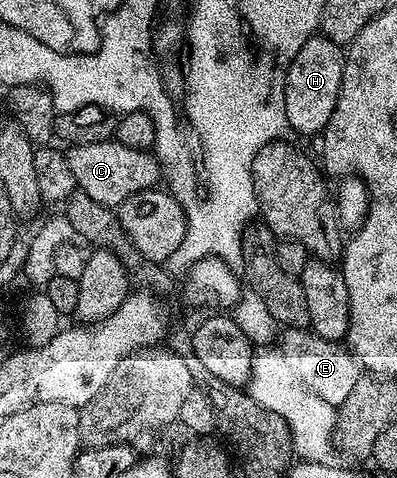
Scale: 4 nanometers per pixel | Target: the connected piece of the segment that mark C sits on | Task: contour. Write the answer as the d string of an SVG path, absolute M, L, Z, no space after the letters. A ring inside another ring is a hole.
M121 141L82 143L67 150L70 171L74 174L76 188L95 202L109 207L118 207L130 195L138 191L155 189L162 181L162 166L149 150L126 147Z

